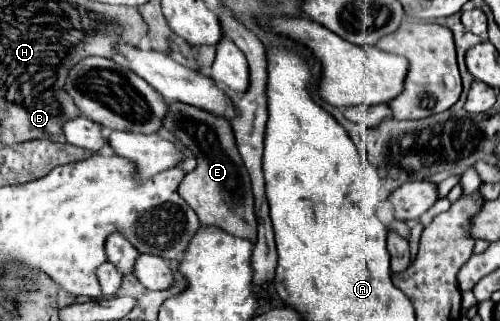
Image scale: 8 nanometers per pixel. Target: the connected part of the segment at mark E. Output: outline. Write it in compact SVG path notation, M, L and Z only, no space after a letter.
M169 103L163 117L163 127L169 129L197 159L197 167L189 171L179 183L179 195L195 209L197 217L205 225L217 225L231 235L257 239L257 221L253 213L253 195L249 187L249 173L241 163L237 143L227 119L221 119L199 107L187 103Z

